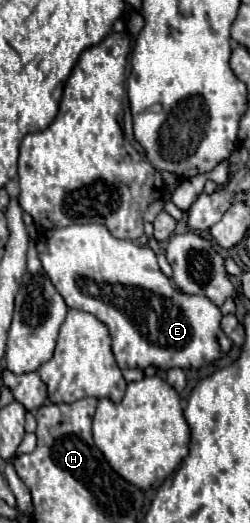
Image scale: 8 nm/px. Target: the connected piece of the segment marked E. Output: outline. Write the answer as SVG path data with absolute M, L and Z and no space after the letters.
M86 223L68 225L48 231L38 241L38 253L44 271L52 279L58 293L64 297L68 307L88 311L108 325L112 335L112 353L120 369L144 369L156 365L162 369L200 369L222 357L222 347L218 341L220 309L208 299L198 295L184 295L174 283L160 271L156 263L156 253L150 247L134 245L126 239L116 239L110 235L106 225Z

